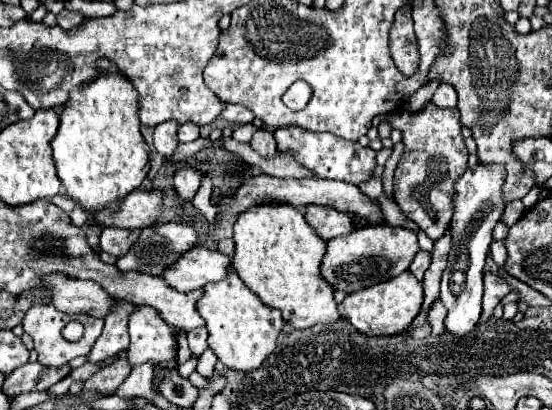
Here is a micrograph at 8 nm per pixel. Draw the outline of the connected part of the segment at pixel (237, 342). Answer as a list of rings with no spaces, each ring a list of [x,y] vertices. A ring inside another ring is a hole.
[[[229,267],[229,273],[223,281],[207,283],[203,287],[197,309],[209,331],[209,347],[215,351],[219,361],[245,373],[261,367],[261,363],[275,351],[275,341],[281,335],[281,327],[285,323],[281,319],[281,311],[271,309],[261,299],[257,299],[257,295],[249,291],[239,279],[233,267]]]

